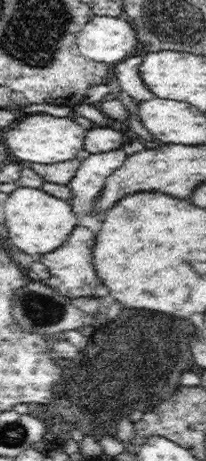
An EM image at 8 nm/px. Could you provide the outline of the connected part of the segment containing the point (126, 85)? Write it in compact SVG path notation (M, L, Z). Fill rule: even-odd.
M137 52L116 63L114 68L120 88L138 102L151 100L154 97L140 76L139 64L142 60L143 52Z

